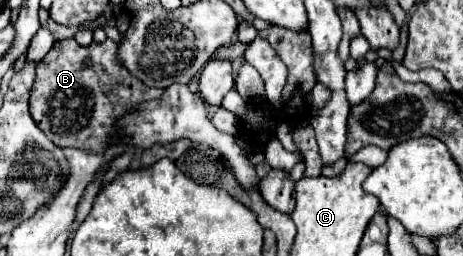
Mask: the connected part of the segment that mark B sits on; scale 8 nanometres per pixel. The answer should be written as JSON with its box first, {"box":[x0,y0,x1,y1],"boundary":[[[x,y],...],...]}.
{"box":[30,38,164,152],"boundary":[[[74,38],[60,40],[52,46],[52,50],[46,54],[46,58],[38,64],[36,70],[36,82],[30,96],[30,114],[38,128],[60,148],[80,148],[80,150],[94,150],[102,152],[108,144],[110,134],[114,132],[114,122],[128,114],[134,106],[146,100],[160,98],[164,90],[142,86],[116,58],[118,44],[114,40],[104,40],[102,44],[92,42],[88,46],[80,46]]]}

